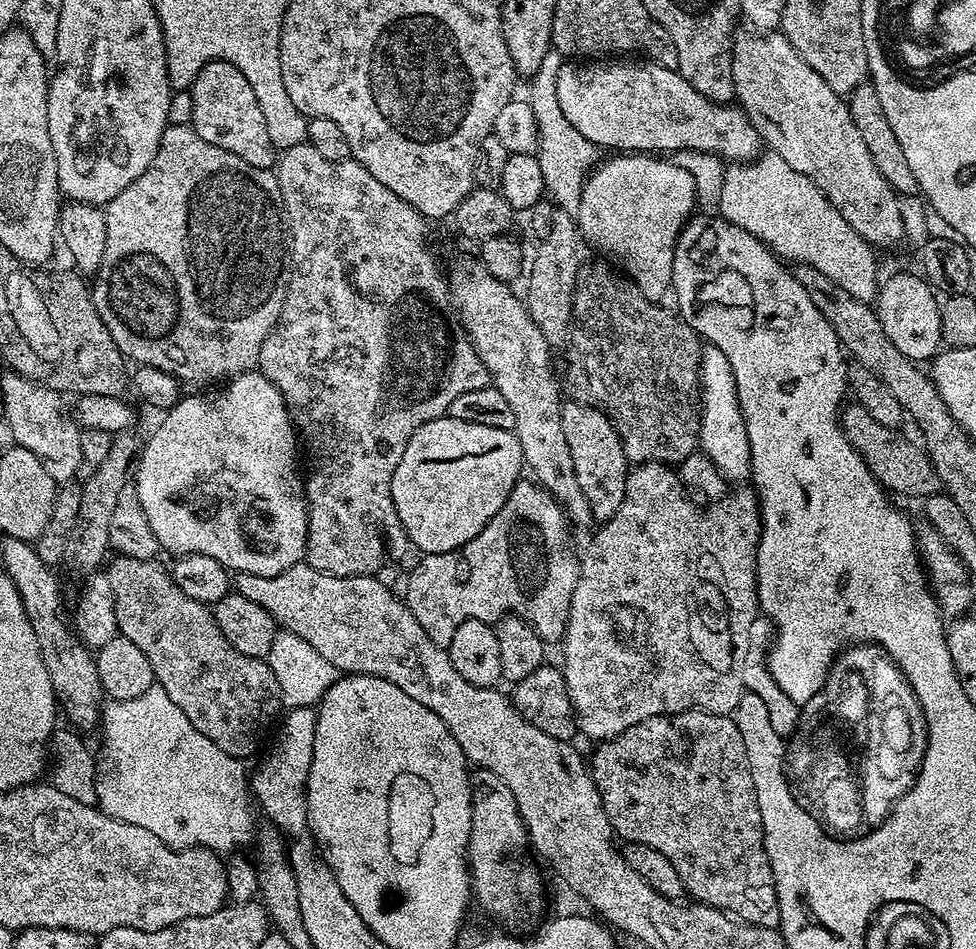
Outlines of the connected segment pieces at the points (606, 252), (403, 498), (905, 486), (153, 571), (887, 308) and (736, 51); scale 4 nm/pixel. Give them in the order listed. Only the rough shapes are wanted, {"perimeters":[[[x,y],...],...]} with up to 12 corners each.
{"perimeters":[[[668,158],[589,171],[581,237],[659,304],[698,204]],[[426,422],[392,479],[424,554],[461,548],[521,479],[515,431]],[[859,402],[840,426],[889,493],[941,491],[915,439],[882,426]],[[116,554],[119,635],[218,750],[248,758],[282,712],[267,659],[160,562]],[[896,272],[874,309],[909,360],[942,348],[941,301],[923,275]],[[735,37],[739,107],[873,249],[902,200],[787,40]]]}

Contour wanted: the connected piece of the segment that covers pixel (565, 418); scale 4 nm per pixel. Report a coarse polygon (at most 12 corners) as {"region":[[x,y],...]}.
{"region":[[561,407],[562,434],[593,521],[614,518],[630,471],[597,408]]}

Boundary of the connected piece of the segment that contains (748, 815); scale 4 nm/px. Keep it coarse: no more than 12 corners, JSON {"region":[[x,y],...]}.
{"region":[[732,716],[646,718],[590,756],[621,841],[779,929]]}

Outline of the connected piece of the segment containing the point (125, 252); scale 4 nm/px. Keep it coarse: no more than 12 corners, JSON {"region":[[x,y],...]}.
{"region":[[169,123],[104,208],[92,301],[181,382],[260,363],[275,171]]}

